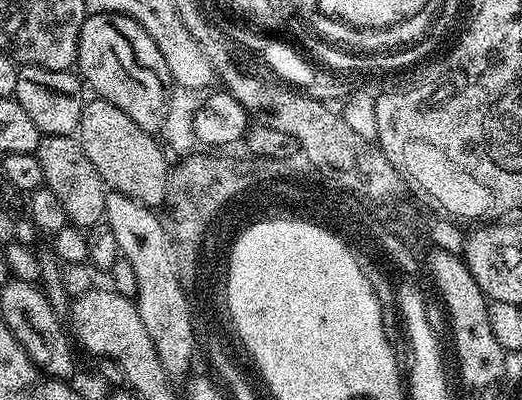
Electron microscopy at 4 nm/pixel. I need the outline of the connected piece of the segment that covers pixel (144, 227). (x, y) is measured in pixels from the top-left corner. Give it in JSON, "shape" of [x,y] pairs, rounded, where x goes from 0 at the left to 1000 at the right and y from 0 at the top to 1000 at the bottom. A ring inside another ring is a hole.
{"shape":[[[205,480],[201,555],[224,595],[230,643],[243,648],[255,665],[257,693],[262,695],[257,753],[270,785],[270,805],[278,805],[278,828],[285,833],[285,845],[293,845],[293,865],[320,938],[330,945],[356,943],[368,928],[366,888],[377,873],[377,833],[364,813],[362,763],[330,678],[310,548],[295,535],[287,518],[239,485]]]}

